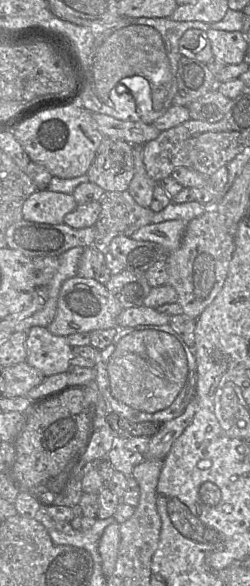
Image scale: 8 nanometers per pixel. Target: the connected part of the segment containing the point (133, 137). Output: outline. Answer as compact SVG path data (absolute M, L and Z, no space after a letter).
M100 113L92 115L100 133L112 141L123 140L131 145L144 145L156 139L161 133L152 124L122 121Z

